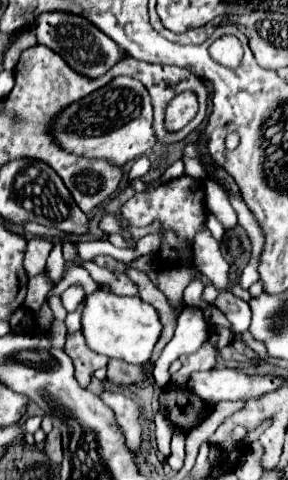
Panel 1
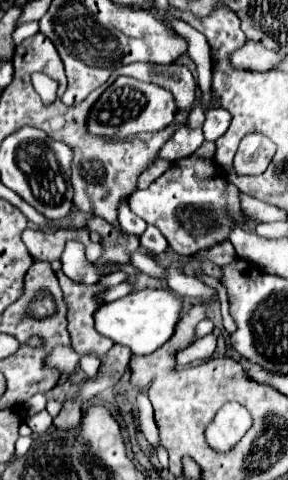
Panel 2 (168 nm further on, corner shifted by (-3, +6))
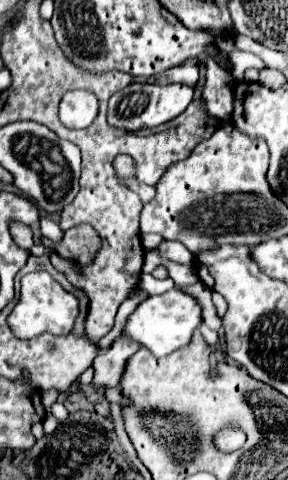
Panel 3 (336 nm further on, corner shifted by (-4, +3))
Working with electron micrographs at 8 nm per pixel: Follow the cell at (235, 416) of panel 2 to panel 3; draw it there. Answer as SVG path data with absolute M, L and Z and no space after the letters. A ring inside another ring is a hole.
M228 426L216 434L214 442L222 452L232 452L232 450L242 448L242 444L246 442L246 434L236 426Z

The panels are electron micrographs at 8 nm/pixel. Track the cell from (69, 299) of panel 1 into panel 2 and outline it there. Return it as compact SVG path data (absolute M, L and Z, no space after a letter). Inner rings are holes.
M69 241L63 255L61 255L61 263L63 263L63 273L83 285L93 285L97 283L103 275L120 271L118 264L109 264L102 267L95 267L85 259L85 247L79 245L77 241Z

